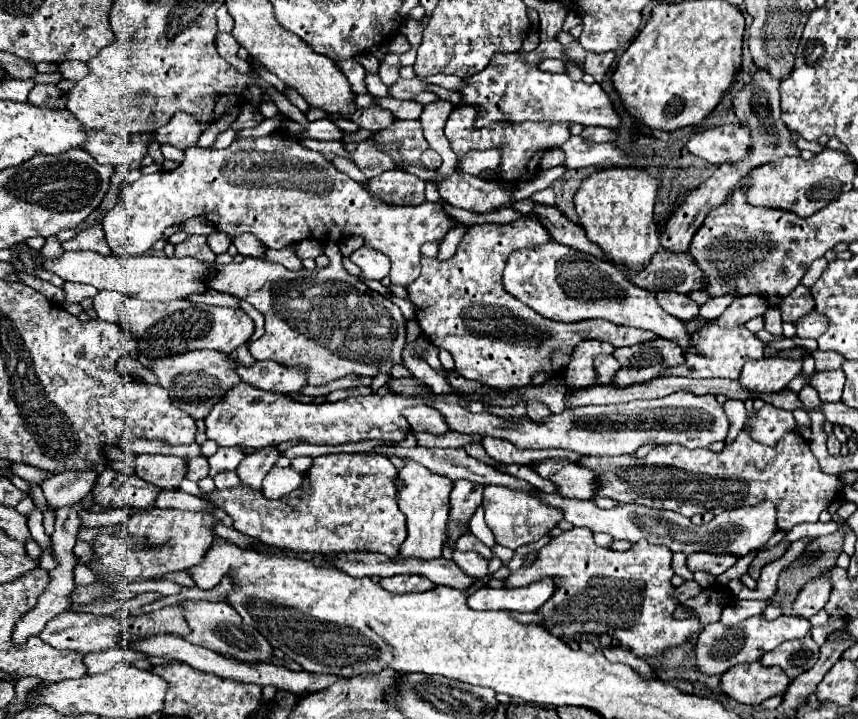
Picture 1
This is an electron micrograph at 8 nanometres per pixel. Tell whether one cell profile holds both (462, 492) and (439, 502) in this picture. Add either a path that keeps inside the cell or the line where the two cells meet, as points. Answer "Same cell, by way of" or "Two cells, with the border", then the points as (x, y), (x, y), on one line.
Two cells, with the border (444, 546), (446, 540), (446, 527), (448, 525), (448, 517), (450, 512), (449, 494), (453, 489), (453, 481)

